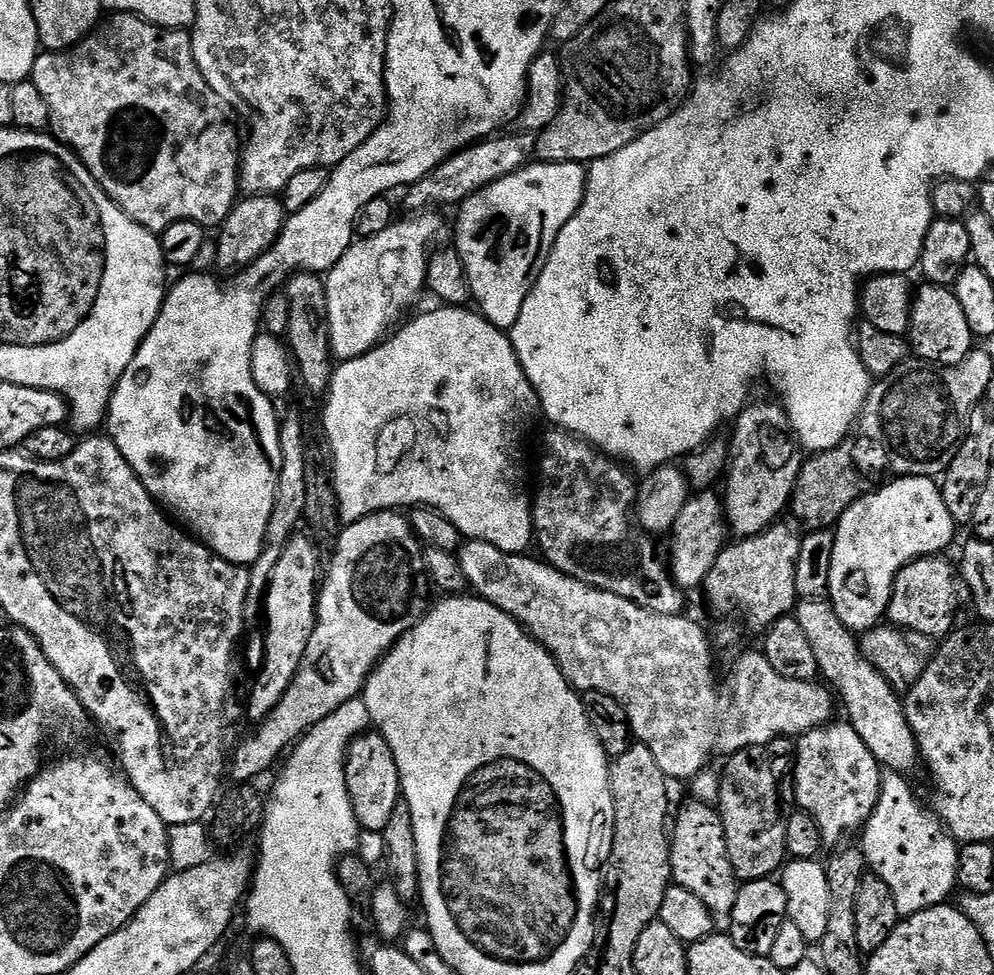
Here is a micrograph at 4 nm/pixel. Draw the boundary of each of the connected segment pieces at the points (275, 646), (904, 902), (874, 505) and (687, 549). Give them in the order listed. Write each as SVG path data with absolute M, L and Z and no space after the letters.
M303 535L293 536L286 550L282 550L282 558L278 561L262 600L264 612L268 615L268 633L264 636L264 665L252 684L252 693L246 699L246 716L252 722L264 720L278 706L278 702L282 702L282 694L286 694L294 674L298 674L306 646L310 646L312 631L316 629L322 556L315 543L307 535Z
M883 769L880 773L878 805L864 825L860 838L860 849L869 871L880 878L894 893L900 916L913 916L924 909L945 903L952 890L957 889L957 866L959 843L947 832L939 817L928 811L916 798L909 780L903 773Z
M901 476L892 478L887 481L889 484L881 486L877 492L871 490L861 494L854 503L848 507L846 514L842 514L842 518L834 526L837 535L834 542L834 558L830 561L830 586L828 587L828 596L833 609L837 612L838 618L848 627L853 634L863 634L869 632L871 628L877 627L885 619L888 603L890 602L890 594L894 586L894 578L900 573L911 560L921 560L924 556L938 556L947 553L948 547L952 544L958 532L958 526L954 522L954 518L950 518L950 510L946 510L946 502L942 502L942 494L940 493L939 483L931 476Z
M715 491L695 493L682 506L682 514L678 514L678 522L672 528L672 556L670 555L670 571L681 590L699 589L704 580L714 570L714 562L718 562L718 554L726 546L726 517L724 501Z

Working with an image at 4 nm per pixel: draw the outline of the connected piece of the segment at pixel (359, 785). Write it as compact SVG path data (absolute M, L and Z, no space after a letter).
M369 730L357 738L346 754L346 790L350 794L350 806L354 806L356 821L365 833L383 834L394 806L402 803L398 762L394 762L394 750L386 738L375 730Z

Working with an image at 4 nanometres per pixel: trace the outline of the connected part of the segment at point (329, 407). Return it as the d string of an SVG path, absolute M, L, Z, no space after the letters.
M436 306L433 312L424 312L417 320L410 321L401 332L393 331L387 339L366 354L335 365L323 403L325 402L324 432L328 435L329 446L332 447L330 467L340 503L340 519L345 525L350 525L375 512L411 510L423 506L433 508L446 518L450 518L450 522L458 526L461 537L490 542L490 546L498 546L498 550L503 552L524 554L529 551L528 547L531 549L534 544L533 497L530 495L529 485L527 488L526 485L520 484L516 488L516 459L520 456L520 439L523 438L532 415L538 412L540 400L530 378L526 378L518 362L518 354L514 350L509 333L495 328L485 316L480 315L479 311L467 312L468 310L464 306Z

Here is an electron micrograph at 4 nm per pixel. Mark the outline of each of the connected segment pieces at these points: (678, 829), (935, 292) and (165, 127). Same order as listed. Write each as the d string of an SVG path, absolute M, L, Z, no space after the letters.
M689 799L687 803L681 806L677 816L675 813L670 828L670 866L675 887L690 890L690 894L706 904L713 917L731 917L738 881L734 866L730 866L722 818L711 804L703 804L694 799Z
M925 283L923 287L917 287L912 298L912 313L907 335L911 351L929 364L961 364L974 351L972 344L974 337L970 330L970 322L966 322L966 314L958 303L955 291L952 288L940 288L937 284Z
M113 12L95 29L93 35L85 36L73 48L65 48L62 52L41 51L32 67L30 79L46 98L46 106L50 106L52 115L50 128L60 143L67 144L75 152L77 158L86 166L86 170L90 170L98 186L102 186L104 193L129 218L146 230L159 234L166 230L166 226L174 226L174 222L183 220L198 222L205 226L211 224L219 226L232 213L232 208L238 203L240 192L242 136L241 133L240 136L236 133L236 128L232 125L233 117L230 115L228 105L222 98L218 98L218 94L214 94L214 90L210 90L206 78L202 78L202 70L198 70L198 62L194 62L192 38L187 31L160 28L156 24L146 22L141 16L131 16L129 12Z

